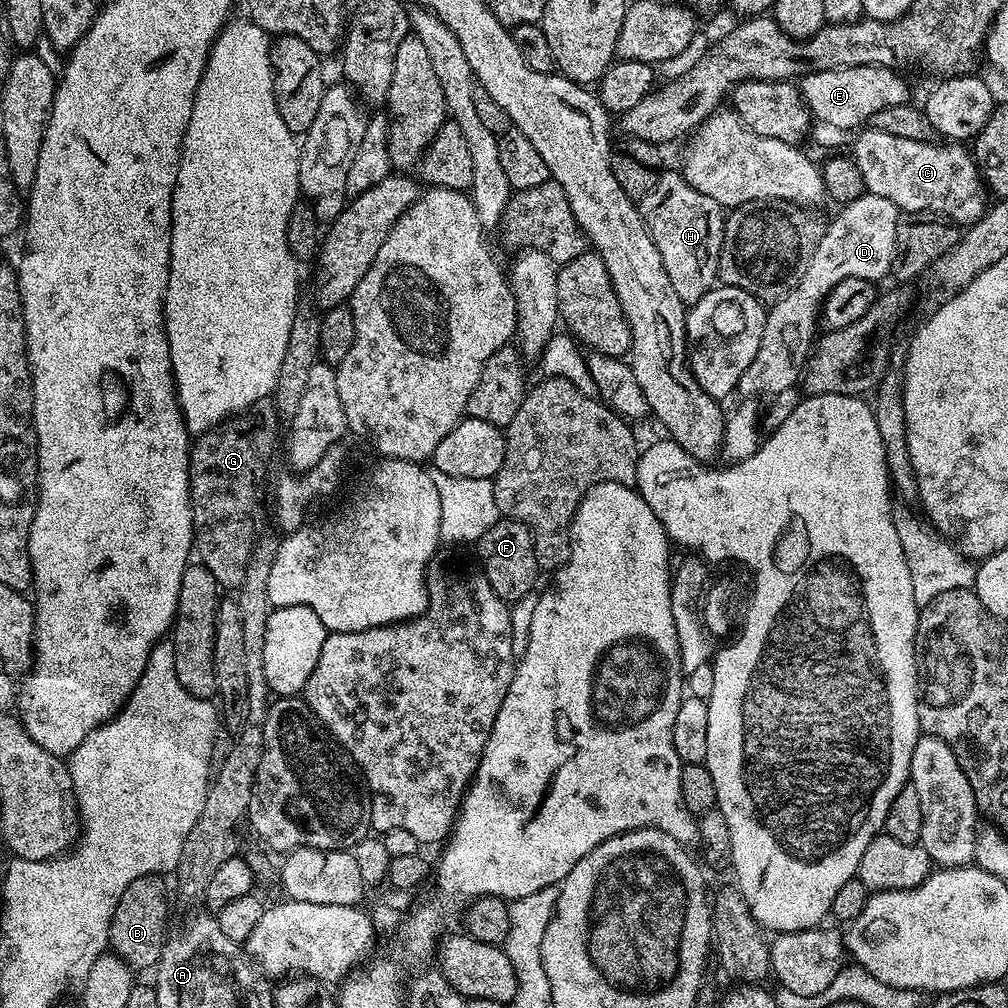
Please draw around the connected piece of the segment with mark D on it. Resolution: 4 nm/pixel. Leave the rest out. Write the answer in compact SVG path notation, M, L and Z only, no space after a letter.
M865 194L854 202L843 205L840 212L832 221L827 221L824 229L824 237L818 242L814 256L810 259L806 272L790 294L786 294L784 299L777 300L767 309L765 326L762 330L761 346L754 356L750 366L746 367L746 372L742 374L741 380L737 382L735 391L744 395L744 398L754 398L750 396L764 396L764 398L774 397L779 391L786 387L797 386L802 376L802 369L808 362L808 357L818 339L818 321L820 310L824 306L824 300L834 290L838 282L846 278L862 278L873 282L880 282L880 279L891 273L894 262L894 242L898 234L898 222L901 218L901 211L890 202L890 198L878 198L871 194Z

